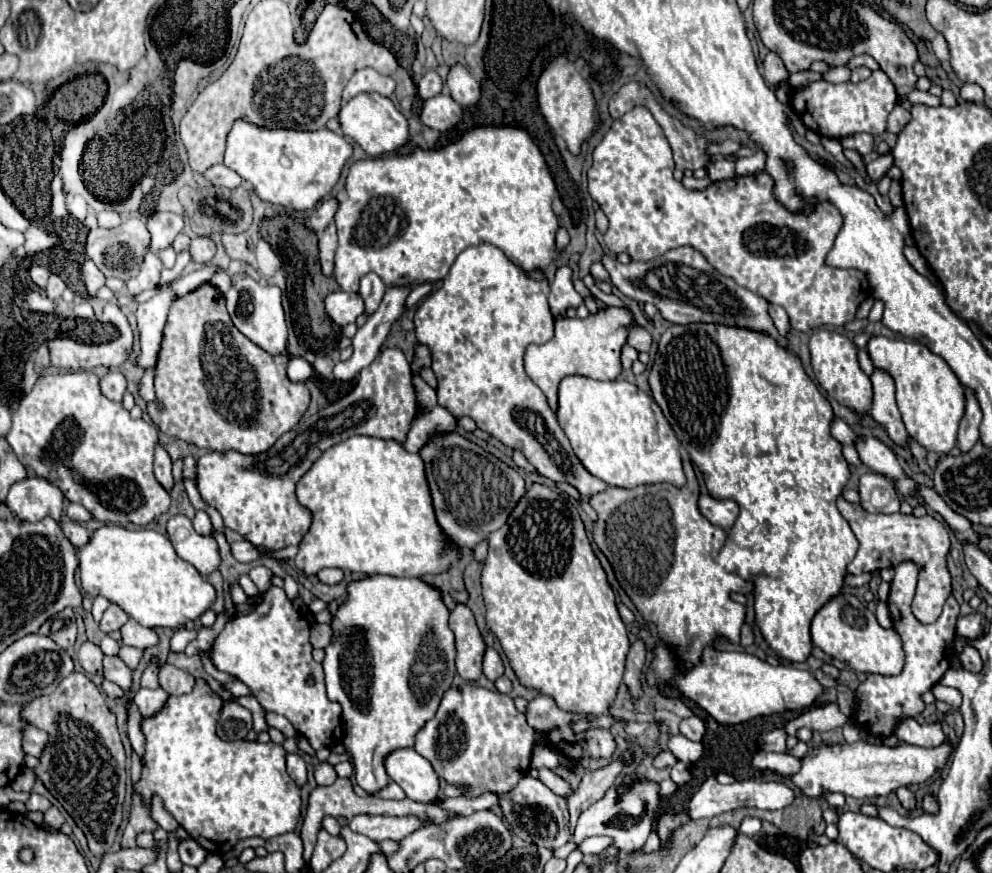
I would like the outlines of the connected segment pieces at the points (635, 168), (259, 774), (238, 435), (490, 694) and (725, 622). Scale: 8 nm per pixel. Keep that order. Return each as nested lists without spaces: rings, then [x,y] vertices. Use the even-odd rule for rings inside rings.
[[[636,106],[632,112],[628,112],[628,114],[624,114],[622,118],[618,118],[618,120],[612,124],[612,128],[606,132],[606,136],[602,138],[602,142],[594,148],[594,154],[592,154],[592,156],[594,156],[594,164],[592,164],[592,168],[588,170],[588,192],[590,192],[590,196],[594,198],[594,202],[600,204],[602,212],[608,216],[610,226],[608,226],[608,232],[604,234],[604,242],[606,242],[606,246],[608,246],[614,254],[626,252],[626,254],[632,256],[632,260],[642,260],[642,262],[646,262],[646,260],[652,260],[652,258],[662,256],[664,252],[668,252],[668,250],[672,250],[672,248],[678,248],[678,246],[692,246],[692,248],[698,250],[698,252],[700,252],[722,276],[728,276],[728,278],[732,278],[736,284],[740,284],[740,286],[752,290],[754,294],[760,294],[760,296],[766,298],[770,304],[782,306],[782,308],[788,312],[790,326],[792,326],[794,330],[798,330],[798,332],[808,332],[808,330],[812,330],[812,328],[816,330],[816,328],[822,328],[822,326],[826,326],[826,328],[840,328],[840,326],[846,326],[848,322],[852,322],[852,320],[856,318],[858,306],[860,306],[868,296],[872,296],[872,286],[870,286],[870,282],[868,282],[868,276],[866,276],[862,270],[838,270],[838,268],[832,268],[832,266],[826,264],[826,256],[828,256],[828,252],[832,250],[832,244],[834,244],[834,240],[836,240],[840,228],[842,228],[842,224],[844,224],[842,214],[834,208],[832,202],[808,198],[804,200],[804,204],[814,206],[812,212],[808,212],[808,214],[806,214],[806,212],[792,212],[792,210],[786,208],[780,200],[776,200],[776,196],[774,196],[774,180],[768,172],[760,172],[760,174],[754,174],[754,176],[742,176],[742,178],[736,176],[736,178],[730,178],[730,180],[714,182],[714,184],[710,184],[710,186],[704,188],[704,190],[688,190],[688,188],[684,188],[682,182],[674,180],[674,176],[672,176],[672,172],[674,172],[672,148],[670,148],[670,144],[668,144],[664,132],[662,132],[662,128],[656,124],[652,112],[648,112],[648,108]]]
[[[196,680],[190,694],[170,696],[166,706],[152,718],[144,720],[146,754],[142,766],[142,778],[138,790],[142,798],[134,796],[130,822],[124,830],[122,846],[136,846],[136,834],[142,830],[154,830],[156,824],[150,818],[150,798],[158,794],[164,800],[166,810],[178,820],[180,826],[208,852],[226,854],[242,838],[260,836],[270,840],[274,836],[292,832],[300,816],[300,788],[286,772],[286,750],[282,744],[260,744],[260,742],[222,742],[216,736],[216,718],[220,716],[222,700],[208,688],[204,680]]]
[[[210,282],[200,284],[196,290],[172,302],[160,352],[156,360],[154,390],[156,400],[146,404],[152,422],[168,436],[180,438],[198,448],[216,452],[236,450],[242,454],[266,452],[284,432],[294,428],[310,404],[310,390],[304,382],[290,382],[286,376],[286,354],[268,354],[250,342],[230,320],[222,292]],[[156,404],[164,406],[164,412]]]
[[[478,684],[448,688],[442,696],[436,716],[420,728],[414,742],[414,750],[432,764],[436,776],[452,786],[464,786],[466,798],[478,798],[488,792],[492,794],[510,792],[528,774],[534,746],[536,746],[536,732],[528,726],[524,714],[516,710],[512,698],[508,694],[488,690]]]
[[[684,460],[684,472],[686,472],[688,482],[686,482],[682,488],[676,488],[676,486],[672,486],[672,484],[646,484],[646,486],[644,486],[646,496],[636,496],[636,488],[626,490],[626,488],[612,488],[612,486],[610,486],[610,488],[606,488],[604,492],[594,494],[594,496],[590,498],[590,506],[598,512],[598,522],[596,522],[596,526],[594,526],[594,540],[596,540],[596,544],[600,546],[600,550],[606,554],[606,558],[610,560],[610,564],[614,566],[614,572],[616,572],[618,582],[620,582],[622,588],[628,592],[628,596],[632,598],[632,602],[636,604],[636,608],[642,612],[644,620],[646,620],[646,622],[652,622],[652,624],[656,626],[656,630],[660,632],[662,640],[664,640],[666,644],[674,646],[678,656],[680,656],[680,650],[682,650],[686,656],[680,656],[680,658],[684,660],[686,666],[692,666],[692,664],[696,664],[696,660],[700,658],[702,648],[708,646],[708,644],[712,644],[712,638],[722,636],[722,638],[726,638],[726,640],[732,642],[732,644],[738,644],[738,642],[740,642],[740,628],[742,628],[744,618],[746,618],[746,608],[744,608],[742,604],[734,602],[734,600],[730,598],[730,592],[754,592],[754,584],[752,584],[752,582],[746,582],[744,578],[740,578],[740,576],[736,576],[736,574],[726,572],[726,570],[718,564],[718,554],[720,554],[720,550],[722,550],[728,534],[726,534],[726,530],[722,530],[720,526],[712,526],[712,524],[700,514],[700,510],[698,510],[700,486],[698,486],[698,480],[696,480],[696,474],[694,474],[694,466],[692,466],[690,460]]]

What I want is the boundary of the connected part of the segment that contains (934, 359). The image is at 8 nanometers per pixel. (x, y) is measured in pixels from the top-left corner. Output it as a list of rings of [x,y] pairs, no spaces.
[[[872,336],[868,342],[868,354],[876,368],[884,368],[896,382],[896,402],[902,412],[902,420],[908,436],[912,436],[926,450],[948,454],[956,446],[958,422],[964,414],[964,386],[956,374],[948,368],[946,360],[922,342],[896,340],[886,336]]]

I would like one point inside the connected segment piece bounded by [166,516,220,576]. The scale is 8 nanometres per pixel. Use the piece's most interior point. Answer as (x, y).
(202, 552)

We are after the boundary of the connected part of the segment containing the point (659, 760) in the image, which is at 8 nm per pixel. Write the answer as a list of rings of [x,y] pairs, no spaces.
[[[662,750],[662,752],[658,752],[654,758],[652,758],[652,764],[656,766],[656,768],[664,768],[664,766],[674,766],[678,760],[672,756],[672,752],[668,752],[668,750]]]

